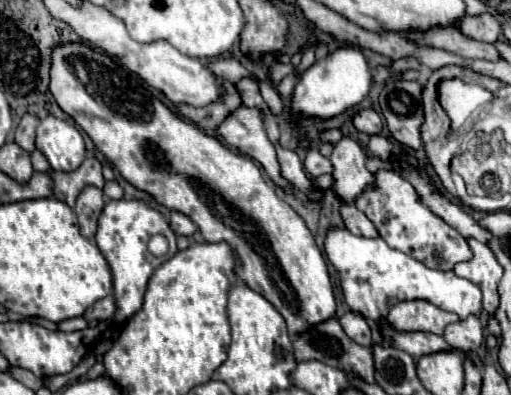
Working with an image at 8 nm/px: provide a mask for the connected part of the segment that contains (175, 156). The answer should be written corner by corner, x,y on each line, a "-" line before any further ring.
65,42
53,46
49,76
49,90
59,108
85,130
97,150
121,172
127,182
139,190
149,192
169,210
187,214
197,224
207,242
225,240
237,252
237,258
241,260
241,266
235,268
237,278
249,288
257,290
277,308
277,312
285,318
287,330
293,338
335,316
331,278
315,238
311,236
305,222
295,214
295,210
279,198
273,186
265,182
253,158
231,150
219,138
203,132
193,122
183,120
171,112
159,98
145,90
125,66
113,62
111,56
85,42

